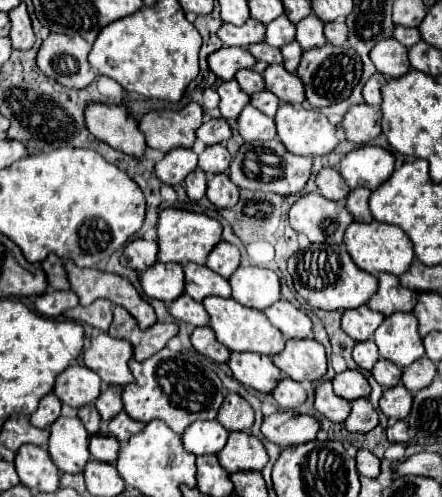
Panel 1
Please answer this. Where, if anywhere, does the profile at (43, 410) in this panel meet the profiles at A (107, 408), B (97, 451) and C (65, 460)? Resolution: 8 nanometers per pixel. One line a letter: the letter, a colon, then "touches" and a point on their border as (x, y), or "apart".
A: apart
B: apart
C: touches (54, 422)

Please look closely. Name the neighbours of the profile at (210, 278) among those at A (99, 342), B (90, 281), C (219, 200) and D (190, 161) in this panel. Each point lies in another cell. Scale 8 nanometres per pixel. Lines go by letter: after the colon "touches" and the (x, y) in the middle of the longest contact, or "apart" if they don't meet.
A: apart
B: apart
C: apart
D: apart

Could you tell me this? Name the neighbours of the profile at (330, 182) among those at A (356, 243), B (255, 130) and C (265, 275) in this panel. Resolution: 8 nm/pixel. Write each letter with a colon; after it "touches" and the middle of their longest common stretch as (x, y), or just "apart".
A: apart
B: apart
C: apart

